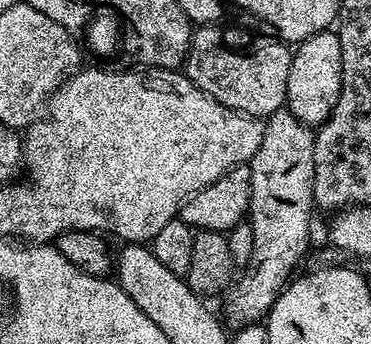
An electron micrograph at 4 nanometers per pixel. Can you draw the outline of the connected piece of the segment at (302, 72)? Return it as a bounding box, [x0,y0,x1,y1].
[285,31,342,126]

